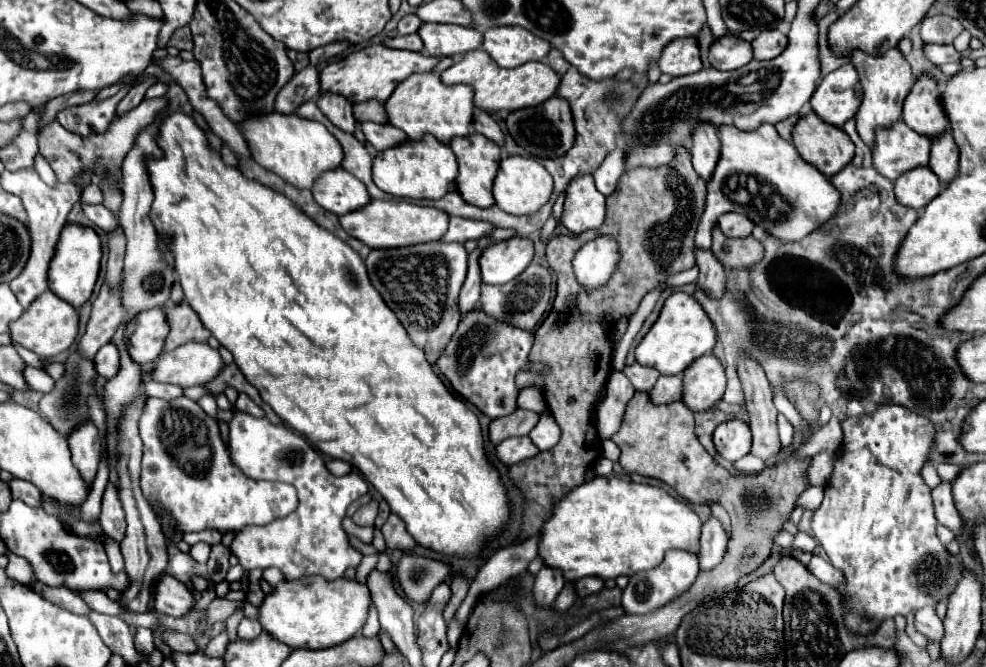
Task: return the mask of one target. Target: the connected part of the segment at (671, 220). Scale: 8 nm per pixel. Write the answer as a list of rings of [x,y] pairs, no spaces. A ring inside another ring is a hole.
[[[678,149],[676,161],[666,167],[642,167],[624,173],[616,191],[606,197],[606,219],[598,229],[580,233],[580,237],[558,235],[546,243],[546,259],[558,275],[558,287],[548,317],[534,329],[536,341],[528,361],[540,361],[548,371],[544,375],[532,371],[518,373],[516,385],[518,389],[528,385],[540,385],[544,389],[548,409],[562,429],[562,439],[550,451],[542,451],[510,467],[510,477],[526,495],[524,539],[540,531],[562,497],[582,485],[586,467],[594,465],[600,457],[600,437],[590,421],[590,413],[596,409],[596,399],[604,391],[612,359],[612,343],[608,331],[600,325],[600,317],[606,315],[612,321],[624,315],[630,317],[638,309],[640,299],[670,273],[694,267],[694,235],[698,219],[704,213],[704,203],[706,183],[694,173],[690,153]],[[598,235],[612,235],[620,245],[622,259],[616,275],[612,275],[606,287],[586,293],[572,273],[572,257],[578,247]],[[568,399],[574,399],[574,403],[568,403]]]

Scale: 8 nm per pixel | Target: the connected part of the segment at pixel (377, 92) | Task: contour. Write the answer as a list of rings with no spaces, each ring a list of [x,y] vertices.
[[[368,45],[356,53],[350,53],[348,57],[340,59],[340,61],[332,61],[328,63],[322,73],[320,73],[320,85],[322,91],[334,91],[334,93],[344,93],[344,97],[348,97],[350,103],[358,103],[358,101],[366,101],[366,99],[378,99],[378,101],[386,101],[396,85],[400,81],[404,81],[406,77],[414,75],[414,73],[426,73],[426,71],[434,71],[434,67],[438,65],[440,57],[428,57],[426,53],[416,53],[416,51],[400,51],[400,49],[388,49],[384,45]]]

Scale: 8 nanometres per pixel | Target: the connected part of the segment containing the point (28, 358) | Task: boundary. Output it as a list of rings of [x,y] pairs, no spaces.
[[[16,345],[16,351],[24,359],[26,365],[30,365],[30,367],[42,367],[42,359],[36,353],[32,353],[32,351],[28,351],[28,349],[20,347],[20,345]]]

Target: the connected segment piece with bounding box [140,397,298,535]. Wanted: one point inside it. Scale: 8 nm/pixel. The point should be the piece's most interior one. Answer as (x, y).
(186, 466)

